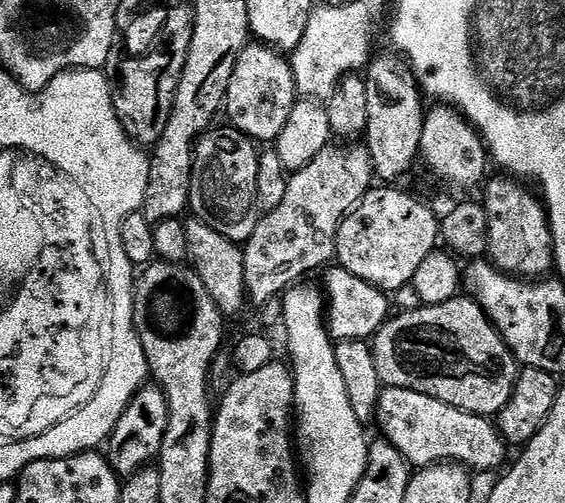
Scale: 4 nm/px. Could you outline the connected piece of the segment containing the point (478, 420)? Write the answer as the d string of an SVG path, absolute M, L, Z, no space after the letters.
M388 386L378 397L376 423L382 429L381 437L391 442L411 467L461 464L471 471L494 470L506 458L508 447L497 425L478 414L452 408L444 400L412 392L408 388Z

